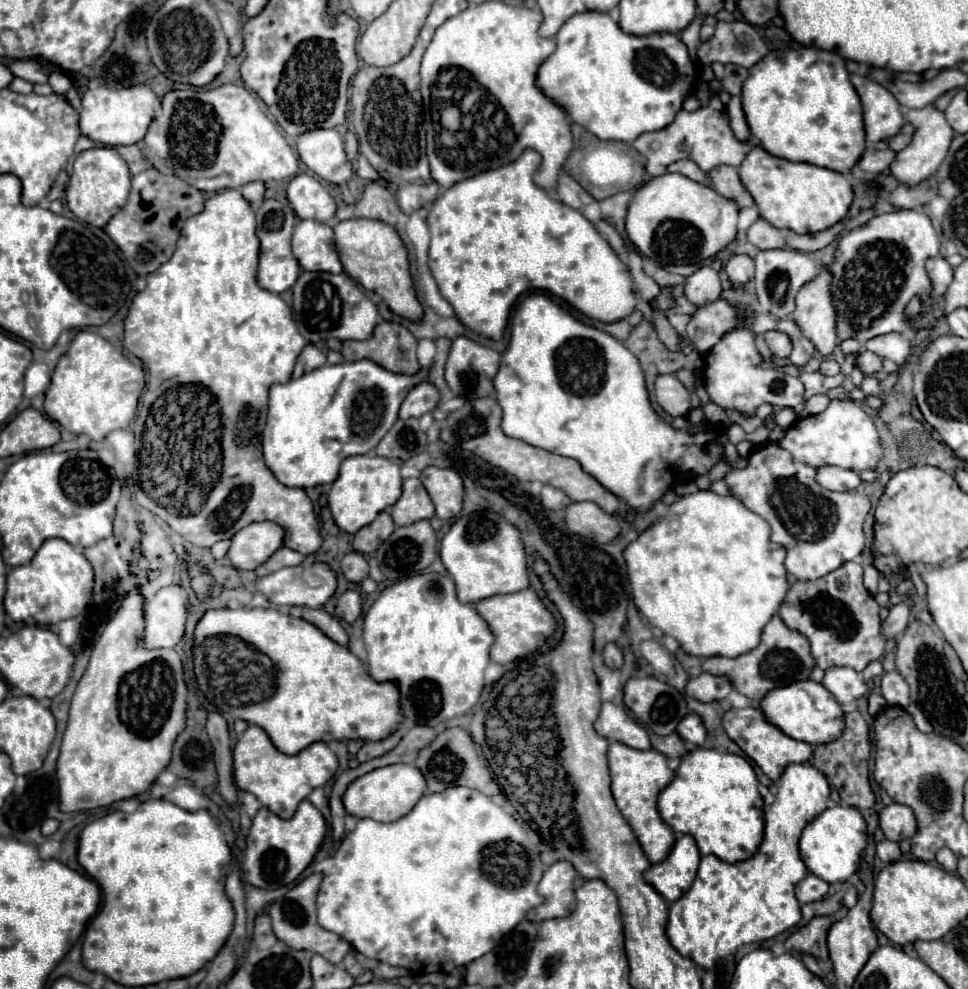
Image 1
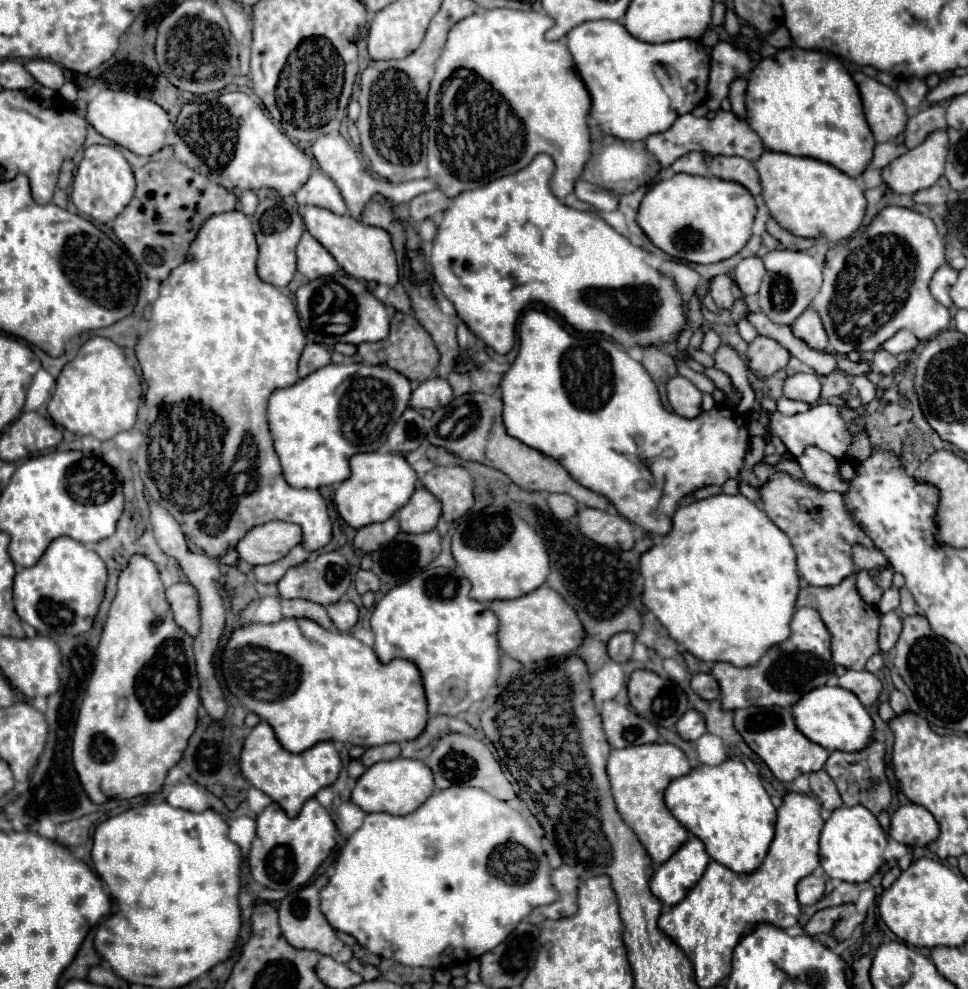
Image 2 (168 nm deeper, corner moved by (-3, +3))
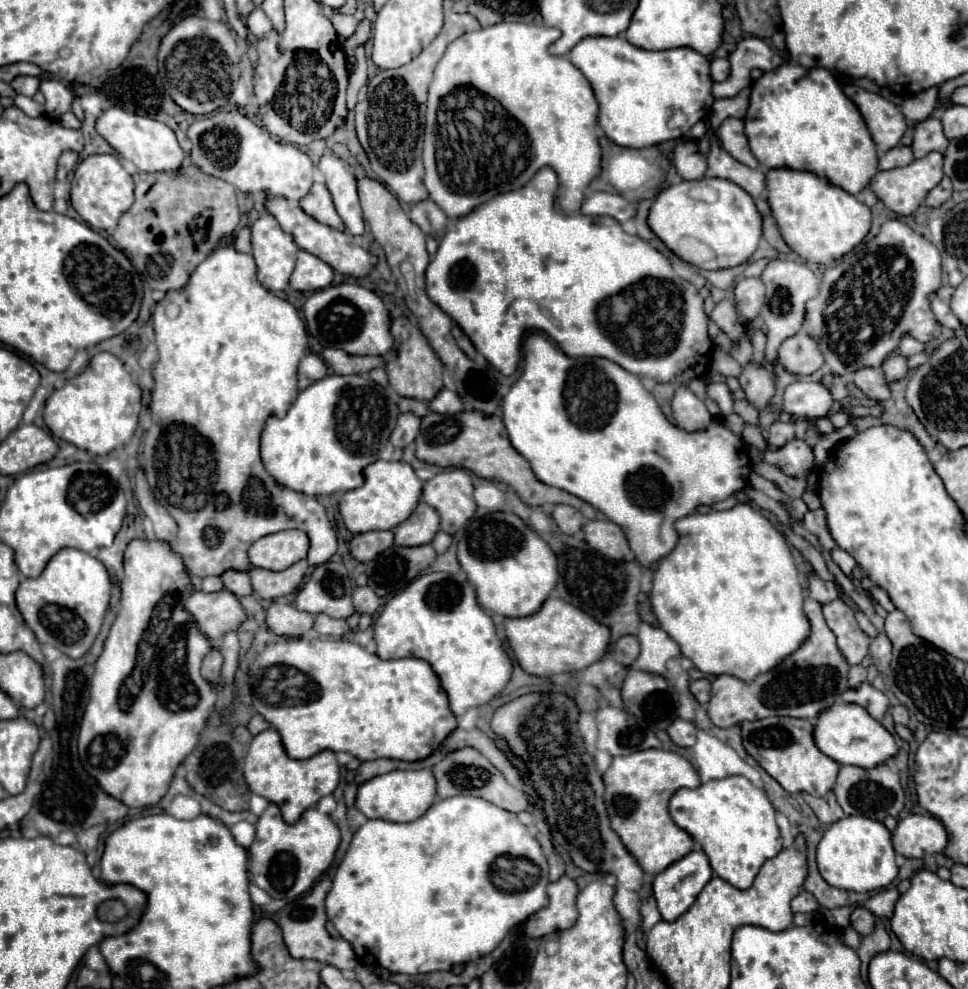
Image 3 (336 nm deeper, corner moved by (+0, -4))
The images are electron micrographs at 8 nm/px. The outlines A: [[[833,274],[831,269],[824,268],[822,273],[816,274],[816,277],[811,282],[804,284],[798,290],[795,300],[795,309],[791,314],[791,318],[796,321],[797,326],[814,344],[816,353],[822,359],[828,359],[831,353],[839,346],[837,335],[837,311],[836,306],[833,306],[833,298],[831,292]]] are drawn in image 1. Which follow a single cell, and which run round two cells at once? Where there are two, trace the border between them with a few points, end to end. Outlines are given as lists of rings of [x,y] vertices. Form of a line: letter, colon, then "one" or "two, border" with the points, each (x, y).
A: one

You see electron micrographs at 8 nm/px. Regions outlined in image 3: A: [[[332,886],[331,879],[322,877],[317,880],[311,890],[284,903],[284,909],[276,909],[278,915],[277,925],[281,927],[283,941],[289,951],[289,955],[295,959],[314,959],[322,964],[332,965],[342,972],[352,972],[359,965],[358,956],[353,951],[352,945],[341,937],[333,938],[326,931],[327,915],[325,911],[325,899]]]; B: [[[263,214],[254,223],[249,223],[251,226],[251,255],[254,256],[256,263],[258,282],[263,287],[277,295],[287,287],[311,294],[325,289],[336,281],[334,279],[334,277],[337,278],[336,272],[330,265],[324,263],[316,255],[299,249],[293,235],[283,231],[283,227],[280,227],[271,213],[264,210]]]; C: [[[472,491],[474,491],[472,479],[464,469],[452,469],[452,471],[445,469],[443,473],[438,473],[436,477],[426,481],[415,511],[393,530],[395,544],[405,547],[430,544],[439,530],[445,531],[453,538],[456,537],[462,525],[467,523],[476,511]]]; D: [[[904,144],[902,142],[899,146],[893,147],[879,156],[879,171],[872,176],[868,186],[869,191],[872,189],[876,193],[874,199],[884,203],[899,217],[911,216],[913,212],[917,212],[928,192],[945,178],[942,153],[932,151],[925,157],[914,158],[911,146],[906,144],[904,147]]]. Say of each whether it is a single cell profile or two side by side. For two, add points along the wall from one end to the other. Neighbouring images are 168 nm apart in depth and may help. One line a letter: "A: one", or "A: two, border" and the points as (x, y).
A: one
B: two, border (299, 249), (288, 279), (288, 286)
C: two, border (420, 500), (430, 505), (438, 513), (439, 529)
D: two, border (915, 158), (904, 166), (879, 170)

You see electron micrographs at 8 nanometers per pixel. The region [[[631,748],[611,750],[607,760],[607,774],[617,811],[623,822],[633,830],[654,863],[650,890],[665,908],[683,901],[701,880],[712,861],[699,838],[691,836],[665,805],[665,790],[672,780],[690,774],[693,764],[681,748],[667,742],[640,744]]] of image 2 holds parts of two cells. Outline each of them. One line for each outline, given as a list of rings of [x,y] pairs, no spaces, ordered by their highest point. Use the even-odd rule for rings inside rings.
[[[659,740],[640,745],[621,750],[612,749],[606,771],[611,780],[612,796],[623,822],[636,834],[654,866],[658,866],[669,860],[691,837],[687,828],[667,809],[664,795],[672,780],[691,773],[693,764],[683,750],[673,744]]]
[[[691,836],[669,860],[655,866],[651,892],[665,908],[679,904],[701,880],[710,861],[703,842]]]

